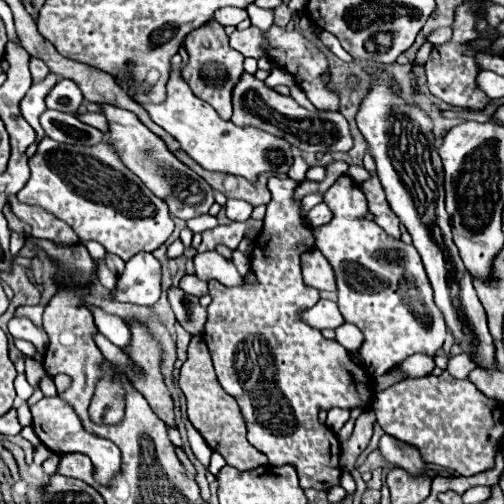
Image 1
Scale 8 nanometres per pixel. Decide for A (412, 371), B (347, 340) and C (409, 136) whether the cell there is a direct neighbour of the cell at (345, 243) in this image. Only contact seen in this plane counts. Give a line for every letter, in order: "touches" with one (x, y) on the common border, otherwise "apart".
A: touches (411, 355)
B: touches (359, 330)
C: touches (431, 286)

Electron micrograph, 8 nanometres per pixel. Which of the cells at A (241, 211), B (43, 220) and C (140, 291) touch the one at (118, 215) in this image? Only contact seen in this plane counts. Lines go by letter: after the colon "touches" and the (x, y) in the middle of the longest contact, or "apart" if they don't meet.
A: apart
B: touches (51, 214)
C: touches (137, 253)

